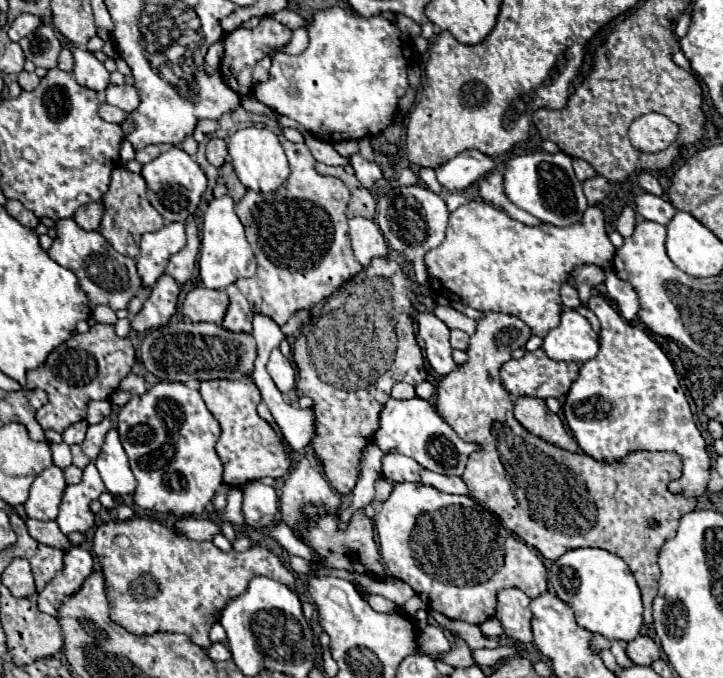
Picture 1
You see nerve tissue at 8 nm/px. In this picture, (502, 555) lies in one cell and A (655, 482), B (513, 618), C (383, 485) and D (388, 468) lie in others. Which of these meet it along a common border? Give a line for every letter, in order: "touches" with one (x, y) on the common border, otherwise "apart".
A: touches (502, 523)
B: touches (504, 589)
C: touches (389, 494)
D: touches (406, 481)

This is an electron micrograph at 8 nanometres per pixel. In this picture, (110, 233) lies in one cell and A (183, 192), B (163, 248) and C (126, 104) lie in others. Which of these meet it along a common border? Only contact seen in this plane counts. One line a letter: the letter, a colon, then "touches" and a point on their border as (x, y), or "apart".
A: touches (149, 198)
B: touches (146, 233)
C: apart

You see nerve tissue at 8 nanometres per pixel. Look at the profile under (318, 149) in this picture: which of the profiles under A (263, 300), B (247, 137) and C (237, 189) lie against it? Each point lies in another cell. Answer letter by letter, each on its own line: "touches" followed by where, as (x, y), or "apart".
A: touches (309, 151)
B: apart
C: apart

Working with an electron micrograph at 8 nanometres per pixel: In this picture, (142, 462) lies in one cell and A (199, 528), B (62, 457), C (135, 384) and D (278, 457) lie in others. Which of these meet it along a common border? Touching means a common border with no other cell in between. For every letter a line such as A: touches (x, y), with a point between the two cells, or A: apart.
A: touches (187, 516)
B: apart
C: touches (142, 393)
D: touches (219, 434)

